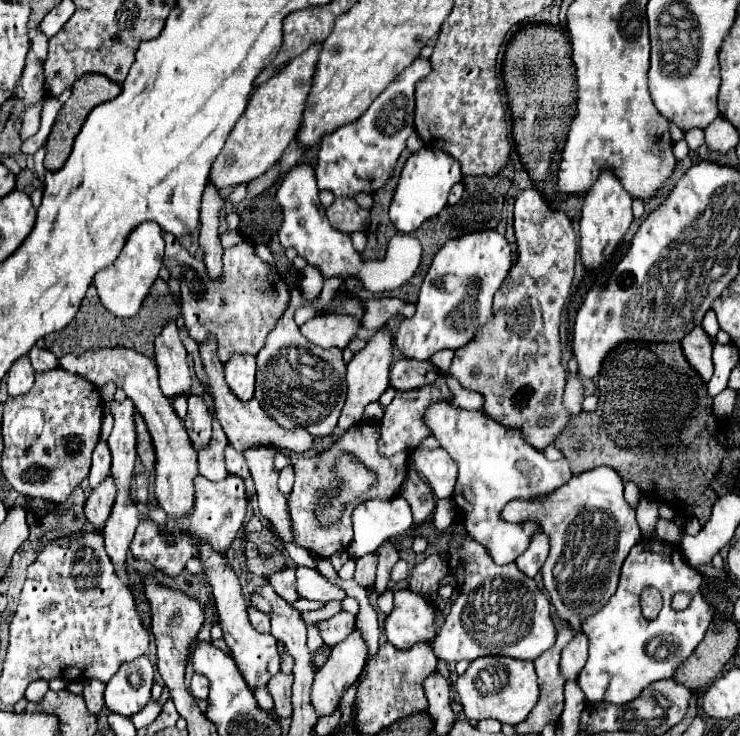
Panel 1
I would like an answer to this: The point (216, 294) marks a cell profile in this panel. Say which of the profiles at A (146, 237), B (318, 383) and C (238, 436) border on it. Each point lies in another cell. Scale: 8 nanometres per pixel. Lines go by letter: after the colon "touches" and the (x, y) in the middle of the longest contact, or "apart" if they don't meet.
A: touches (163, 249)
B: touches (271, 331)
C: touches (215, 349)

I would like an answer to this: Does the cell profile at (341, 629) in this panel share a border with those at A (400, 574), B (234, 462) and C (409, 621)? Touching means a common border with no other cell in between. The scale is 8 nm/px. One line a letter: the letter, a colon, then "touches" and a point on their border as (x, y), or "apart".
A: apart
B: apart
C: apart

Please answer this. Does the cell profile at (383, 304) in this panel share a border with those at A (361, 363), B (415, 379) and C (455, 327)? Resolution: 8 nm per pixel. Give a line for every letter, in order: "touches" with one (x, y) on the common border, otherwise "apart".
A: touches (390, 320)
B: apart
C: touches (414, 313)

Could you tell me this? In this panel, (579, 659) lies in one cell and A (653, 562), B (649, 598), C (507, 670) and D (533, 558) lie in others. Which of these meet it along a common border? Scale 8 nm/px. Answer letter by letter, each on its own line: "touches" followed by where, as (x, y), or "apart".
A: touches (587, 653)
B: apart
C: apart
D: apart

